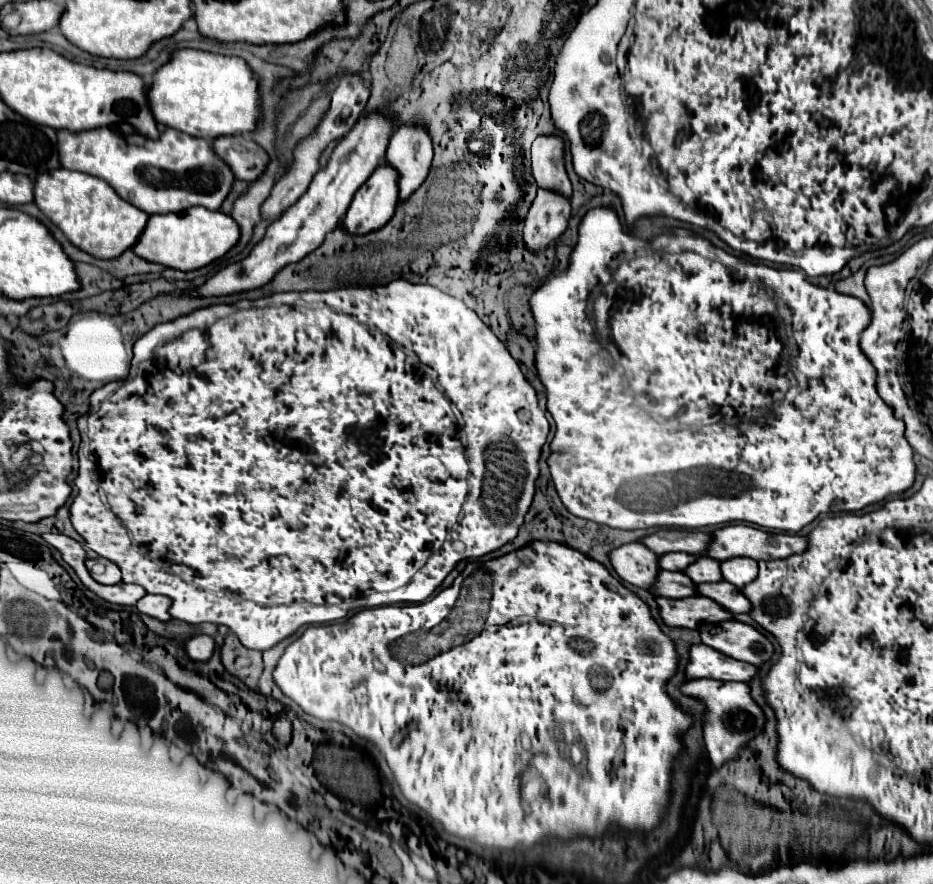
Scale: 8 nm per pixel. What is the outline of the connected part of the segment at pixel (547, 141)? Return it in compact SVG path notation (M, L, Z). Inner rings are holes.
M540 135L532 143L532 175L538 187L572 195L572 185L564 165L564 141L556 135Z

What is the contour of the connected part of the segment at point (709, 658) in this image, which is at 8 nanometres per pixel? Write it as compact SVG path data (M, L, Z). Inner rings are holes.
M692 645L690 649L690 663L686 665L688 679L710 677L720 681L752 681L760 673L758 667L736 661L708 645Z

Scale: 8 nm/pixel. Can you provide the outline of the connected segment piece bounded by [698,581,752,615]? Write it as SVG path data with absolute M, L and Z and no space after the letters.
M728 581L702 583L702 585L698 585L698 595L716 599L716 603L720 603L724 609L732 611L734 615L752 611L752 603L748 601L748 597Z

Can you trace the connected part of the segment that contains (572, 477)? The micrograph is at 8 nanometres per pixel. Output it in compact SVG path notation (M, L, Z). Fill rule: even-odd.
M612 205L590 209L578 225L578 243L570 253L568 269L544 281L530 297L530 311L536 321L536 335L534 335L536 371L538 371L538 379L546 387L546 395L548 395L546 409L552 413L556 421L556 433L550 443L552 453L548 455L548 469L552 473L554 487L564 507L576 517L604 523L616 529L628 529L628 531L650 529L650 527L700 529L700 527L722 525L730 521L748 521L766 529L798 533L804 525L812 523L822 513L828 513L834 509L860 511L868 505L880 503L886 497L892 497L910 489L916 477L914 449L904 437L904 423L896 419L894 409L888 407L880 399L876 391L876 369L872 367L872 363L868 361L868 357L864 355L860 347L860 333L872 321L872 311L868 309L868 305L864 305L860 299L852 295L842 295L842 293L836 293L834 289L824 289L824 287L810 283L798 269L775 269L765 264L754 264L749 261L747 263L747 260L738 259L731 254L726 259L726 263L722 265L718 259L708 259L700 253L684 249L684 241L678 239L682 231L684 229L680 228L664 231L650 242L654 244L655 251L635 255L642 239L628 233L628 229L624 229L616 209ZM623 252L627 254L626 257L632 257L632 259L624 259L610 273L608 265L614 258L621 257L622 255L618 254ZM608 281L612 281L610 285L614 285L614 291L616 291L614 305L606 305L606 299L611 298L605 295L591 299L592 289ZM762 283L778 283L778 297L770 295ZM778 299L782 299L792 311L794 339L800 351L798 359L794 359L794 355L790 355L784 349L782 341L776 335ZM764 331L772 331L772 339L768 339Z

